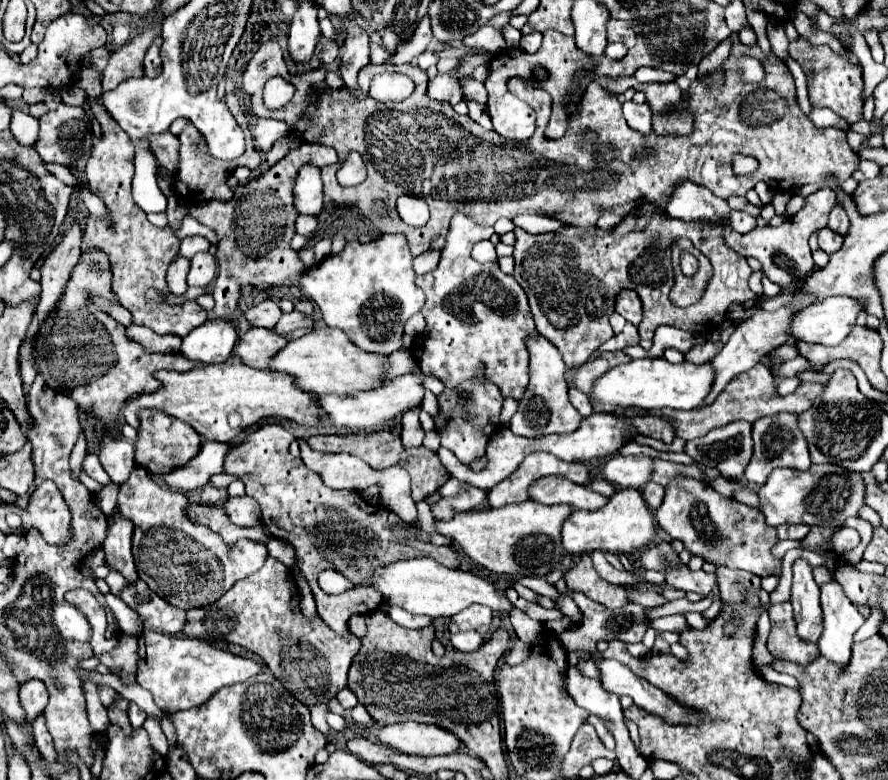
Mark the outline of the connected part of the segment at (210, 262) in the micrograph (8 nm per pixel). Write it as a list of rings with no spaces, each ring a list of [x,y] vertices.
[[[209,251],[197,253],[191,259],[191,271],[189,271],[187,283],[191,287],[205,287],[211,283],[213,275],[217,275],[217,259]]]

